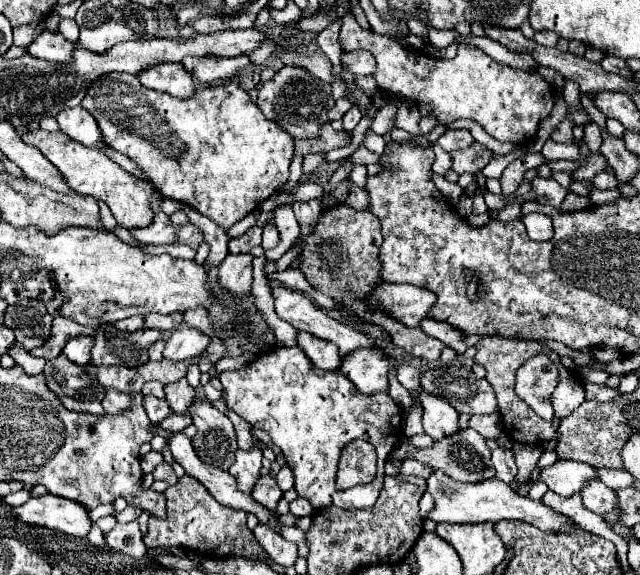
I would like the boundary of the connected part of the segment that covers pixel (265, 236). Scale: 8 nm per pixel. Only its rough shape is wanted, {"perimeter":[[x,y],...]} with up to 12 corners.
{"perimeter":[[275,225],[263,227],[261,247],[273,249],[279,243]]}

